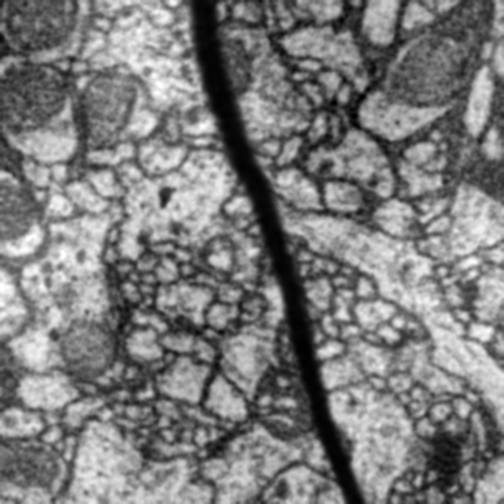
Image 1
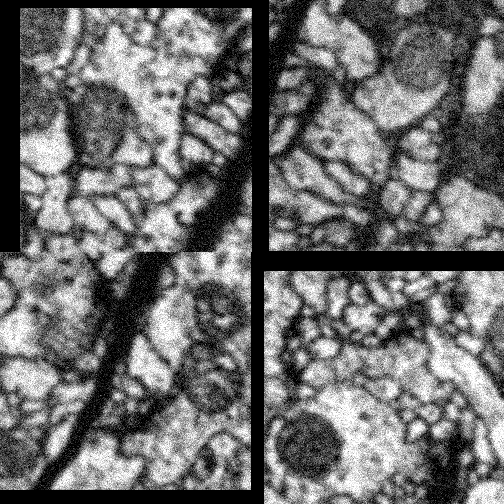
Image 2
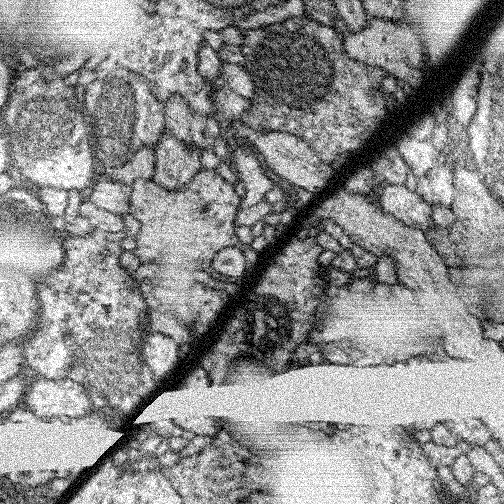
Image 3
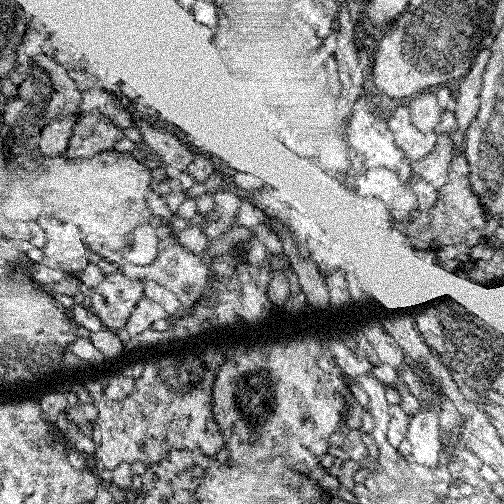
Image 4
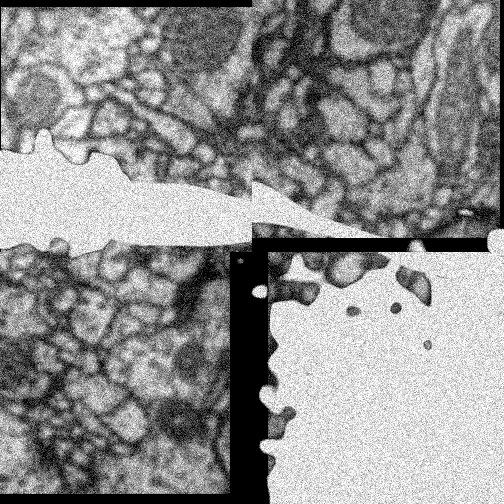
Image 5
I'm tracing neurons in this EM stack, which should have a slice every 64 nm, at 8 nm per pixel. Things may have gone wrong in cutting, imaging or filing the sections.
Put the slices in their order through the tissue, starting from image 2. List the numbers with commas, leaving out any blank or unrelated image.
2, 1, 3, 4, 5

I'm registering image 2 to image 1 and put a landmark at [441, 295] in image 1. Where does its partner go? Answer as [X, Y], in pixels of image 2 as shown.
[429, 302]

